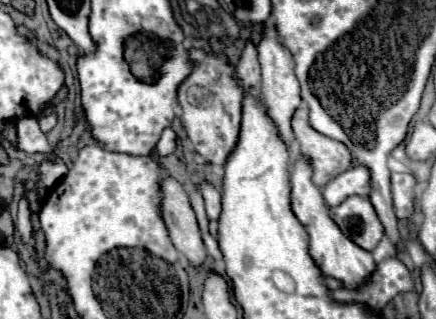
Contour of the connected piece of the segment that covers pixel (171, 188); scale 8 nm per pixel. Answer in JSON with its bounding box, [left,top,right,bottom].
[161,176,205,266]

